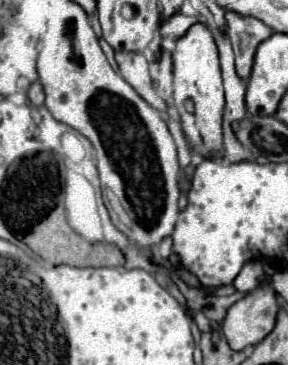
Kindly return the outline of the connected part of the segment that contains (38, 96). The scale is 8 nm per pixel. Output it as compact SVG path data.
M38 81L34 85L30 85L28 99L30 99L32 105L44 105L44 89L42 89L42 85Z

